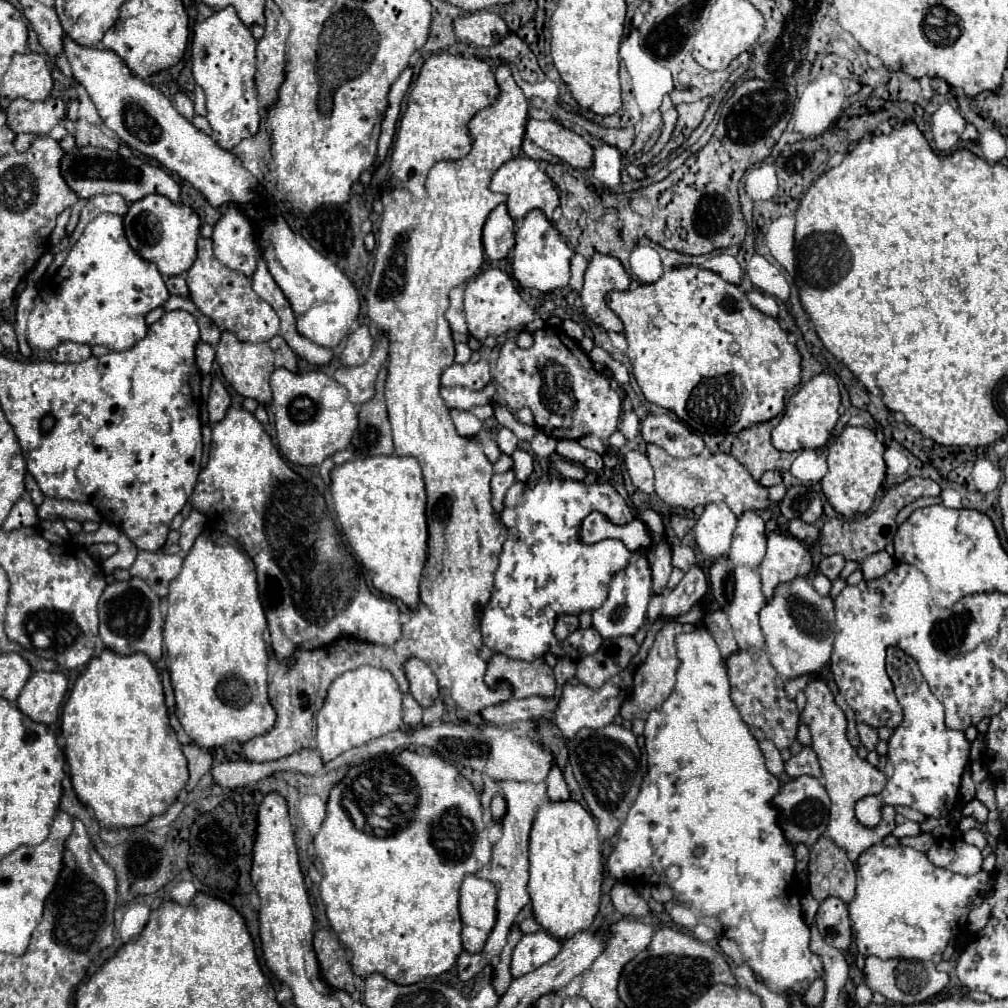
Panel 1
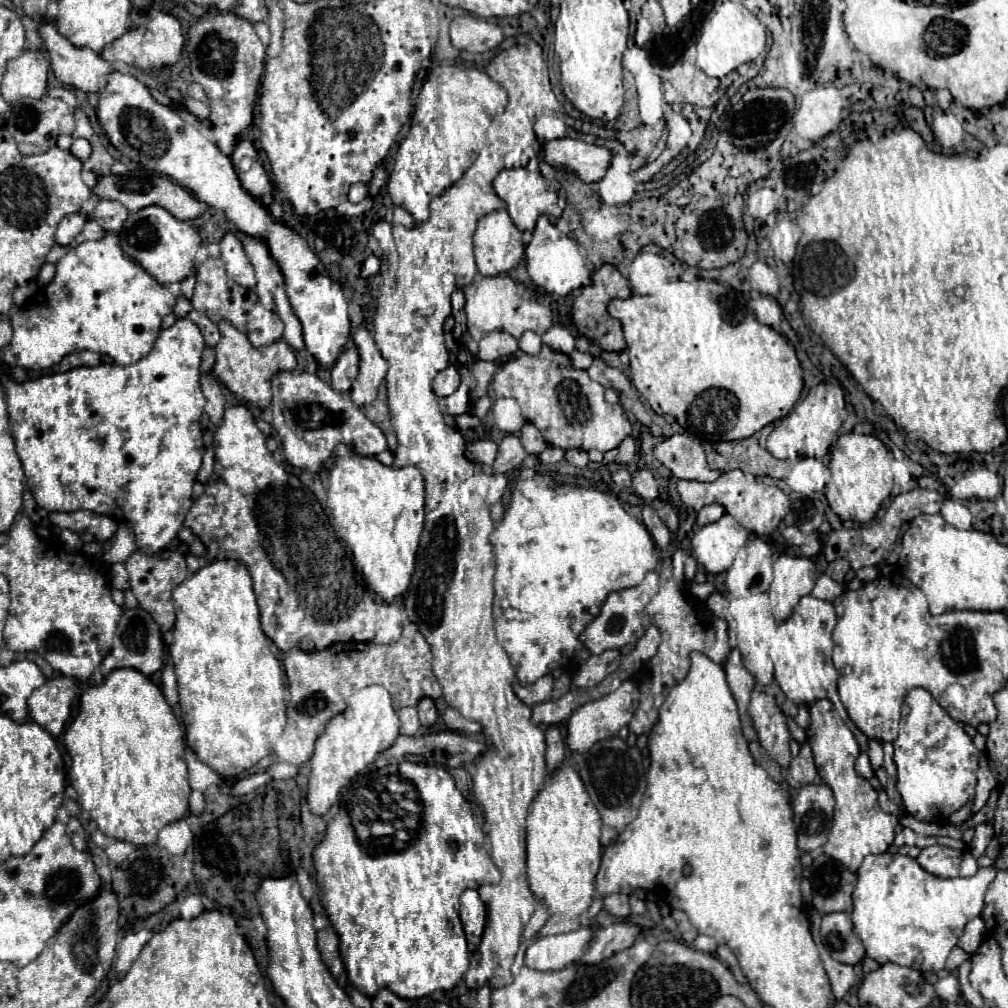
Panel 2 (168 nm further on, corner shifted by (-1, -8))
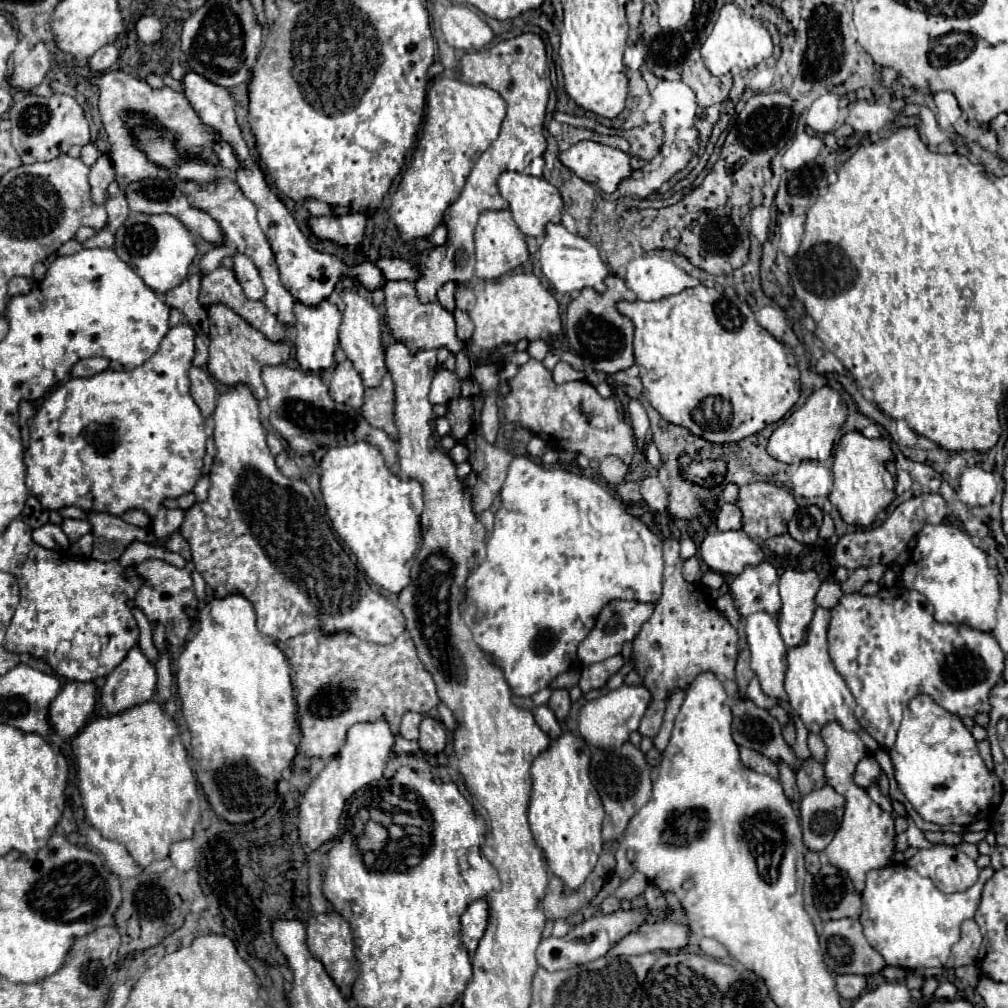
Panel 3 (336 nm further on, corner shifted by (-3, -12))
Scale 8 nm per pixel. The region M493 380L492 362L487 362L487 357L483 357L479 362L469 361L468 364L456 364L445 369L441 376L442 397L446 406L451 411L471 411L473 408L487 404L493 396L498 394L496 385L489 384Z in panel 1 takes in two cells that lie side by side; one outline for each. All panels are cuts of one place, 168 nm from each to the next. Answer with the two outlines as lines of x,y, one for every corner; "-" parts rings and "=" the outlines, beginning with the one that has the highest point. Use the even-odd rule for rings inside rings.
483,357
479,362
456,364
445,369
441,376
442,386
464,386
470,390
481,391
493,380
492,362
=
489,384
484,390
476,391
464,386
442,386
442,397
451,411
471,411
473,408
487,404
498,394
496,385

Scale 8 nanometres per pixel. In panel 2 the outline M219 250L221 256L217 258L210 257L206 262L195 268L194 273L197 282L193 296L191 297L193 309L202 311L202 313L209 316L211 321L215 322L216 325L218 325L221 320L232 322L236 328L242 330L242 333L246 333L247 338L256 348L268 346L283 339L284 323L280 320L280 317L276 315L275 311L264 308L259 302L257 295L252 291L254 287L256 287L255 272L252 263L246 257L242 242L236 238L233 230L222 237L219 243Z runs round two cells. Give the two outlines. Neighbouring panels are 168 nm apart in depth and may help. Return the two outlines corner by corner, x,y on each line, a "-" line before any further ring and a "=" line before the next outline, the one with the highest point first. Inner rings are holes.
231,232
225,234
219,243
219,250
225,275
246,289
253,290
256,287
256,277
252,263
246,257
242,242
=
210,257
206,262
195,268
196,287
191,297
193,309
199,309
209,316
216,325
221,320
232,322
236,328
246,333
247,338
256,348
268,346
283,339
284,323
275,311
264,308
257,295
251,289
240,286
229,276
225,275
222,260

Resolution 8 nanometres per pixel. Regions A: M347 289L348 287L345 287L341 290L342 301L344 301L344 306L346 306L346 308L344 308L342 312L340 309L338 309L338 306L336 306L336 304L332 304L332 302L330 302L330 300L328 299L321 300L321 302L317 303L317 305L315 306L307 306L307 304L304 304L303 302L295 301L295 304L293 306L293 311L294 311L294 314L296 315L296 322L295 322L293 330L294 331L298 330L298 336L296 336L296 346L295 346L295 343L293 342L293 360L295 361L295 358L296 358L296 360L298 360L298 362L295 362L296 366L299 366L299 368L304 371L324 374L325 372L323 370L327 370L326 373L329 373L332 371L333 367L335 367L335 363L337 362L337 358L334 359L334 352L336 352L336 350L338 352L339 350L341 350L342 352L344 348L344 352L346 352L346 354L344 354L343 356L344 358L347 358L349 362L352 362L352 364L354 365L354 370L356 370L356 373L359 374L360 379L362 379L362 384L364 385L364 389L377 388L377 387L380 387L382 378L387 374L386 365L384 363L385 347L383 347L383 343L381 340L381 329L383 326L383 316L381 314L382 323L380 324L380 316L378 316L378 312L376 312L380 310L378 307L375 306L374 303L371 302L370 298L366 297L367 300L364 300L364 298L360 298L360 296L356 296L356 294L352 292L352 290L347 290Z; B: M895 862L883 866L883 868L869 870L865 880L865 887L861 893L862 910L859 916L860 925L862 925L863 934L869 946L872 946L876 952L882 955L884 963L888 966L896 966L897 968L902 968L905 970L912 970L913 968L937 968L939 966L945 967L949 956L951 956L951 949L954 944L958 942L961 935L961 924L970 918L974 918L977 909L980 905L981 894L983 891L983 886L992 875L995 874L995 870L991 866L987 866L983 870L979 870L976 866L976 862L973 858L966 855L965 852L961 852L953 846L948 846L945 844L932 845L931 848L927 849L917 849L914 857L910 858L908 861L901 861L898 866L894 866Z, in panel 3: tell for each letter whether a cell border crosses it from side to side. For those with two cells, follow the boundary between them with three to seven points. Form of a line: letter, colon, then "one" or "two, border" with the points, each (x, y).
A: two, border (342, 312), (338, 329), (338, 346), (340, 349)
B: two, border (904, 861), (946, 893), (960, 891), (972, 885), (979, 870)

